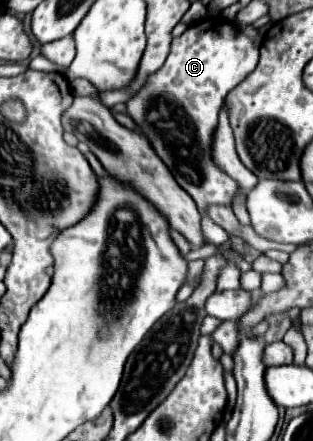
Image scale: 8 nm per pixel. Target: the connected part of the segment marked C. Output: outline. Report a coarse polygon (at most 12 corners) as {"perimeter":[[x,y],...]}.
{"perimeter":[[222,17],[172,39],[126,103],[204,215],[238,183],[212,159],[218,111],[258,47]]}

